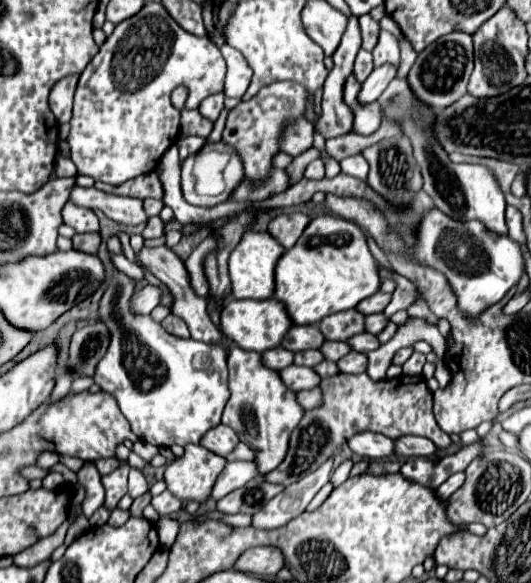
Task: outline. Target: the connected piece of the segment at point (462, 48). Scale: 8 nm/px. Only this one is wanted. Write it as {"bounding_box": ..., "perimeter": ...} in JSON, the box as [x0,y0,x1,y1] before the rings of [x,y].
{"bounding_box":[408,31,472,107],"perimeter":[[[454,31],[438,41],[430,43],[416,59],[408,73],[410,87],[414,89],[416,97],[432,107],[446,107],[458,101],[458,97],[466,95],[466,83],[472,73],[472,35]]]}

